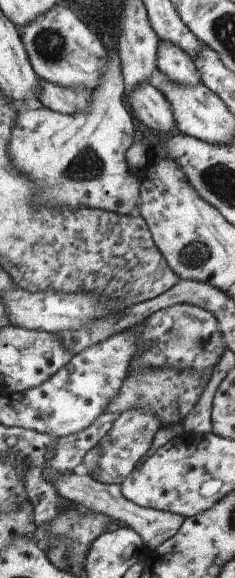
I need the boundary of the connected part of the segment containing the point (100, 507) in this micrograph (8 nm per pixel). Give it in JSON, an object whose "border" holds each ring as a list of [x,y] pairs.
{"border":[[[42,469],[43,476],[47,476],[50,482],[55,484],[59,495],[65,497],[71,504],[81,506],[96,514],[103,514],[113,521],[115,525],[128,526],[133,528],[150,548],[156,548],[170,537],[173,537],[185,517],[168,511],[156,510],[155,508],[144,508],[130,499],[127,499],[121,491],[120,484],[102,484],[94,479],[93,476],[86,474],[79,476],[73,474],[53,474],[49,469]]]}

